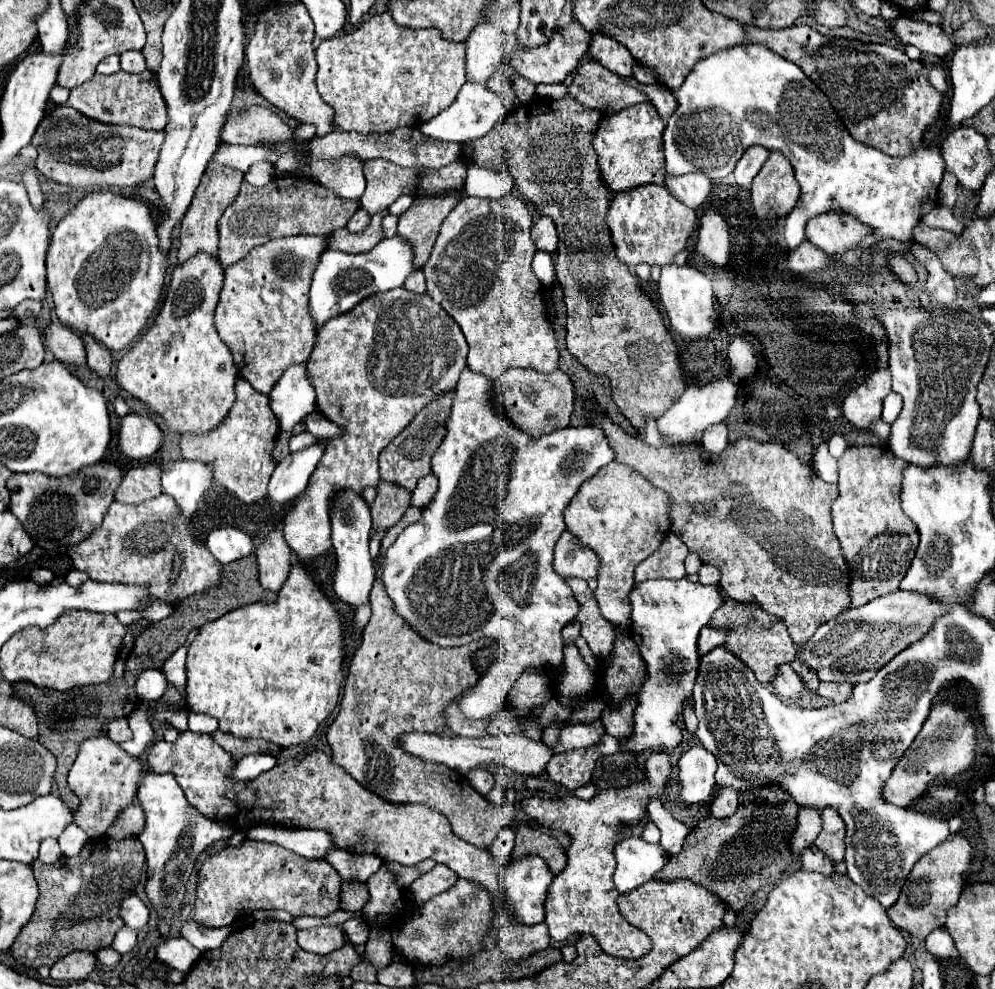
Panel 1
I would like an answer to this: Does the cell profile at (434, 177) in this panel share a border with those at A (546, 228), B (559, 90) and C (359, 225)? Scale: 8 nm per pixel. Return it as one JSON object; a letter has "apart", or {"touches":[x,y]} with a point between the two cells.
{"A":"apart","B":"apart","C":{"touches":[365,210]}}

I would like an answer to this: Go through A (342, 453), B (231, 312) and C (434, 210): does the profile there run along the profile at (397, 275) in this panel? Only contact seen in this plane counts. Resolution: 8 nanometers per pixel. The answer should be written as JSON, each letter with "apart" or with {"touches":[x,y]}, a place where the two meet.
{"A":{"touches":[359,303]},"B":{"touches":[309,289]},"C":{"touches":[411,248]}}

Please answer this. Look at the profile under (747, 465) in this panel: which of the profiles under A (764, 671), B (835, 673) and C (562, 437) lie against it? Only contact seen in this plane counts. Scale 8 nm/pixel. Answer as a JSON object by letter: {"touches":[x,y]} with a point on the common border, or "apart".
{"A":{"touches":[769,614]},"B":{"touches":[824,623]},"C":{"touches":[606,438]}}

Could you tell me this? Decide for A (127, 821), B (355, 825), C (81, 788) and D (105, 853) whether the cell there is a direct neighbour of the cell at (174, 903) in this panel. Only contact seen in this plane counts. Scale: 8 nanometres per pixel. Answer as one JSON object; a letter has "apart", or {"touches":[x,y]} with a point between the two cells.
{"A":{"touches":[143,817]},"B":{"touches":[188,802]},"C":{"touches":[137,789]},"D":{"touches":[145,855]}}

